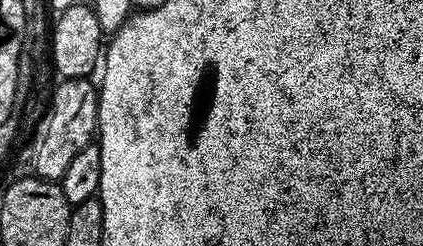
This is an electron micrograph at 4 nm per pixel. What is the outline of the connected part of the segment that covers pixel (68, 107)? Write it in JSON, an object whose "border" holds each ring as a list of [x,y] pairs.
{"border":[[[68,77],[58,83],[60,85],[56,89],[54,86],[49,97],[49,112],[45,117],[47,130],[43,133],[43,141],[38,142],[39,154],[36,159],[35,176],[43,177],[46,181],[62,182],[65,170],[69,168],[69,163],[73,163],[77,151],[81,151],[85,146],[92,144],[93,138],[96,136],[99,123],[99,90],[96,82],[86,77]]]}

